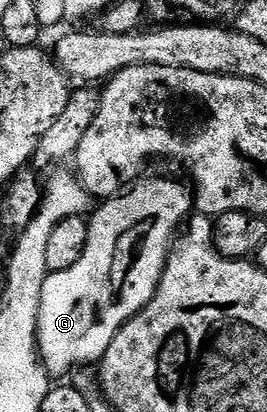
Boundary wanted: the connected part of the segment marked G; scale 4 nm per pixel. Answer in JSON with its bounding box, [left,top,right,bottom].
[39,178,193,376]

